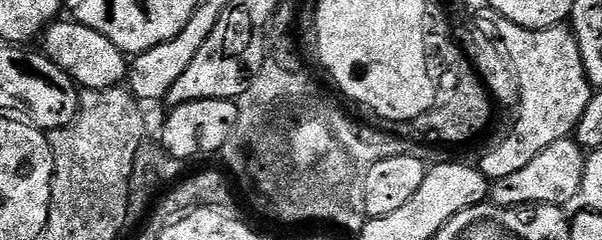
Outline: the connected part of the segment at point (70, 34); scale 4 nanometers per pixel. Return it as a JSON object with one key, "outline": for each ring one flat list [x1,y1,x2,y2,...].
{"outline":[[57,18,42,32,43,55,53,60,81,89,104,90,123,85,128,79,129,57,110,38,82,26,71,18]]}

